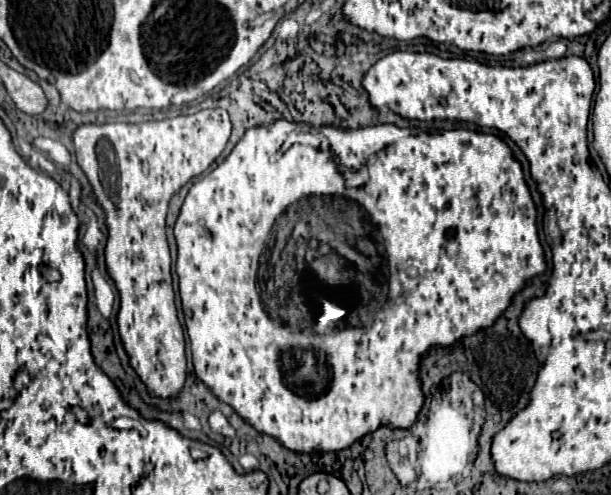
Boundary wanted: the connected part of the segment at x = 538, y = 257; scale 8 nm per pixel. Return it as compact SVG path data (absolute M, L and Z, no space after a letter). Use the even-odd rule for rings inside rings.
M278 120L270 128L258 126L246 130L230 156L192 184L174 226L182 310L196 376L222 402L232 406L258 432L278 438L292 452L344 450L382 424L390 428L412 426L424 404L418 380L420 356L430 346L450 346L462 336L492 326L524 282L546 270L546 260L536 228L536 206L526 186L522 166L512 158L510 148L498 136L472 130L428 134L418 128L396 128L394 124L358 130L326 126L324 134L330 140L328 152L304 144L294 144L282 152L282 144L292 128L294 124ZM372 154L376 154L376 162L368 166L370 182L362 190L346 190L344 176L336 166L344 164L360 170ZM336 194L352 194L356 202L364 204L384 238L390 270L388 304L376 314L372 324L362 328L344 328L330 336L302 336L268 318L257 283L259 260L274 220L290 204L304 196ZM408 268L418 268L418 276L408 276ZM310 346L324 350L332 368L332 380L326 392L316 398L298 396L286 386L282 376L282 354L292 348Z

